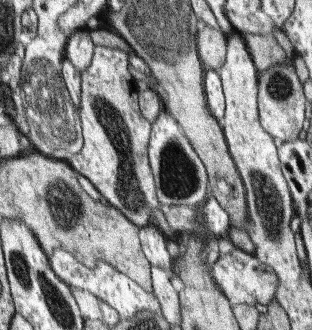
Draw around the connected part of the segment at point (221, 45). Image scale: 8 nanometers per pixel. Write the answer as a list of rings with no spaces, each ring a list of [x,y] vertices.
[[[205,25],[199,33],[199,53],[204,65],[219,70],[227,59],[227,36],[219,26]]]

